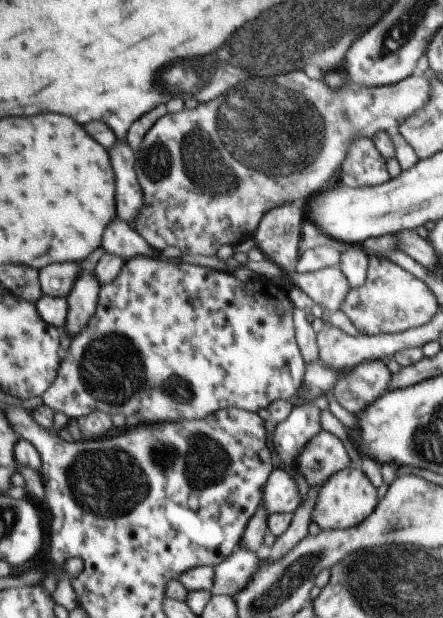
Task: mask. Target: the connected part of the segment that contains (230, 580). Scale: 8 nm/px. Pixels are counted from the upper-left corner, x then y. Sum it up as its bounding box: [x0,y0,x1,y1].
[210,546,262,597]

